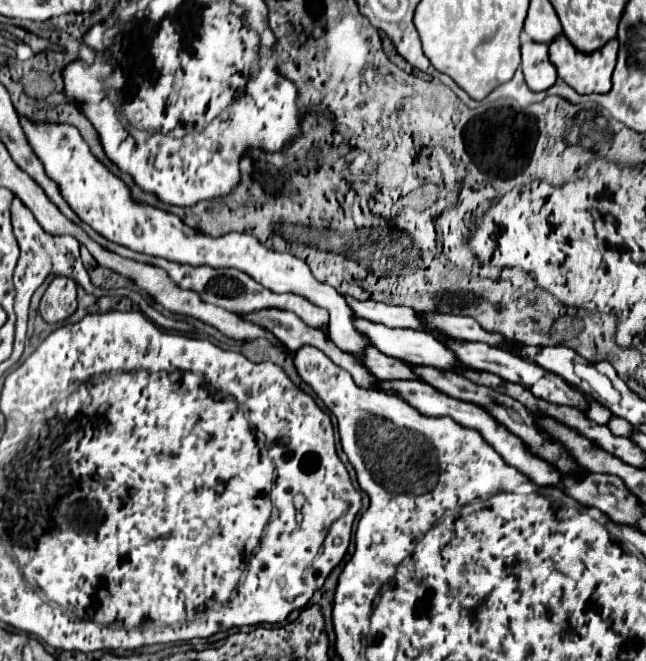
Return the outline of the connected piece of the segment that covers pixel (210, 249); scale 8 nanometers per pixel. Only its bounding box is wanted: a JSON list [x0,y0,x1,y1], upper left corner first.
[19,115,369,353]

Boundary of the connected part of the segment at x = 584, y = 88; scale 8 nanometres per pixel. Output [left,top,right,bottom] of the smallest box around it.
[549,35,619,93]

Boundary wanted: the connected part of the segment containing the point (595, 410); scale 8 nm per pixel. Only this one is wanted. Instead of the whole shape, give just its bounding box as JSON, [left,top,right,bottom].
[585,401,611,425]

